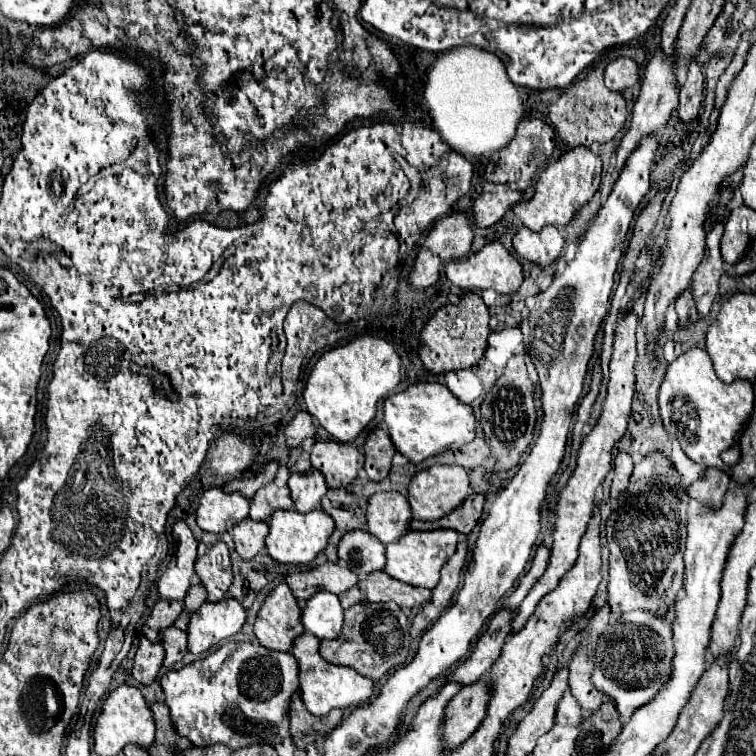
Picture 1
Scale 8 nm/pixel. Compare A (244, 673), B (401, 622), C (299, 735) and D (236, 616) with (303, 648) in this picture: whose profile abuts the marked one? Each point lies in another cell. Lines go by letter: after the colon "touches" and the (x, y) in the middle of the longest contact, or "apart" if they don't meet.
A: touches (297, 669)
B: touches (342, 665)
C: touches (313, 713)
D: apart

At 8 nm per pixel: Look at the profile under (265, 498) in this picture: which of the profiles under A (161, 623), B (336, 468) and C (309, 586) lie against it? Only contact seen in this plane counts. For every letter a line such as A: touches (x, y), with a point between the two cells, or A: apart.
A: apart
B: apart
C: apart

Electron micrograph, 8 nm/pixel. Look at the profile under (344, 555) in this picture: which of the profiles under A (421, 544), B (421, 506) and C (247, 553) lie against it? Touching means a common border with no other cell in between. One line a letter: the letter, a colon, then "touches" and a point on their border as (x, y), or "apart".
A: touches (385, 557)
B: apart
C: apart

